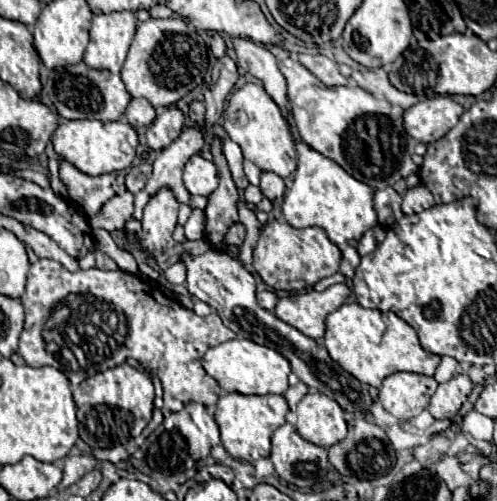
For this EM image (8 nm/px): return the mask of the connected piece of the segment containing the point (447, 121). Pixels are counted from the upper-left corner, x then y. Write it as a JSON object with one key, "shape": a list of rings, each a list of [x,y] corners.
{"shape":[[[437,95],[433,99],[411,105],[403,115],[403,125],[407,135],[427,145],[453,129],[463,111],[465,109],[449,95]]]}

